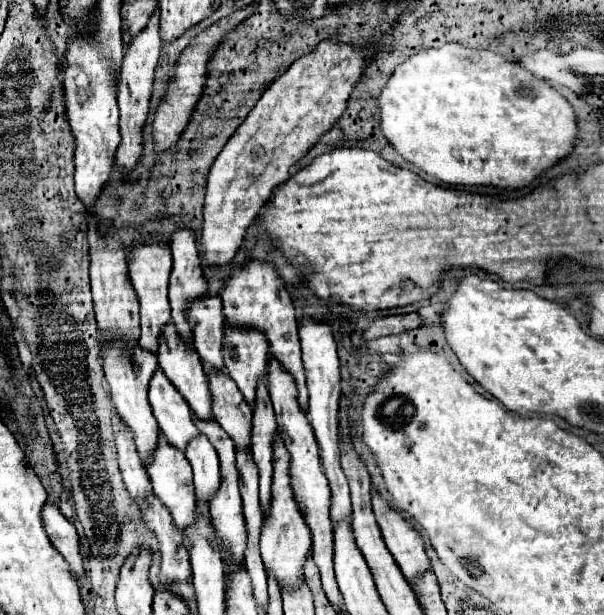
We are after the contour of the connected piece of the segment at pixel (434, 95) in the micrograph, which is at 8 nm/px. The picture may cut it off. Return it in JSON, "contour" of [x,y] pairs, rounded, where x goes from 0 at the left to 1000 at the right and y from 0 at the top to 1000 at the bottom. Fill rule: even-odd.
{"contour":[[[758,67],[679,89],[642,128],[626,158],[629,213],[642,233],[682,268],[745,301],[818,301],[864,307],[887,285],[937,255],[954,226],[947,171],[904,132],[871,119],[805,80],[768,76]]]}

